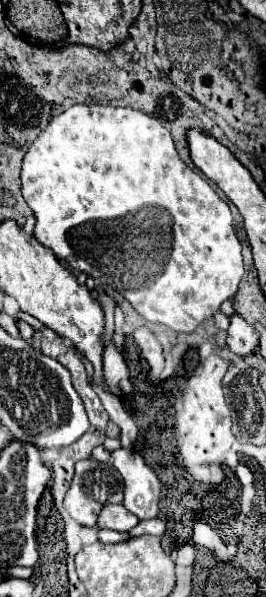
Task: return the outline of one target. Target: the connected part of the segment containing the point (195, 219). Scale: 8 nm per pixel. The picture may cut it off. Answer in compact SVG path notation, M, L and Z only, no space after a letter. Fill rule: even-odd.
M77 104L55 116L23 158L21 188L37 218L35 238L71 268L115 288L147 322L193 332L237 292L243 258L227 202L179 158L169 130L141 110Z

